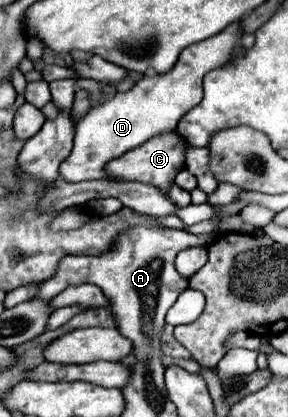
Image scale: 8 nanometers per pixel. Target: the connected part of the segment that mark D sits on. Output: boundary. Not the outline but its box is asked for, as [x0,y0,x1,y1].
[60,25,240,181]

